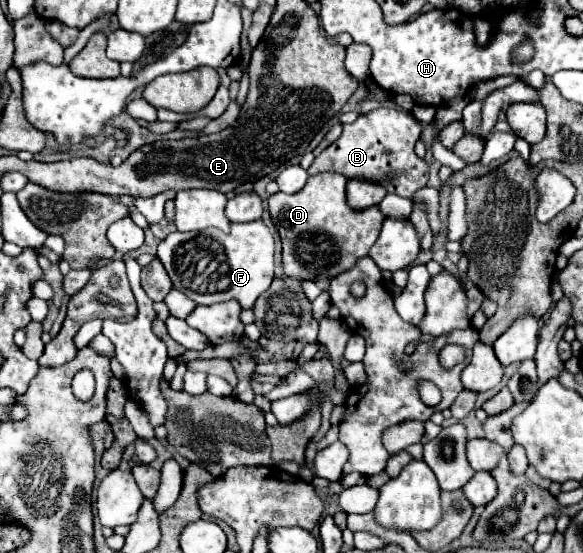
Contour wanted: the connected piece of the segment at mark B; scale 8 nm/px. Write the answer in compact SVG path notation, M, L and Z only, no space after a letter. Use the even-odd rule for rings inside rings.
M379 107L361 113L351 125L343 125L341 139L329 145L309 167L309 175L335 171L347 179L365 179L369 183L383 183L387 193L411 199L413 193L427 183L427 163L415 155L415 143L421 137L421 123L407 111Z

